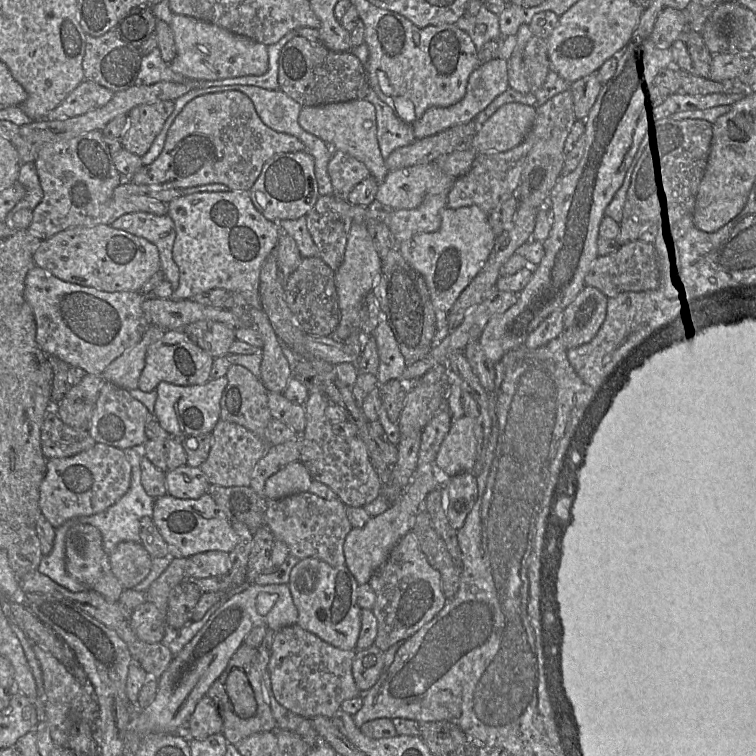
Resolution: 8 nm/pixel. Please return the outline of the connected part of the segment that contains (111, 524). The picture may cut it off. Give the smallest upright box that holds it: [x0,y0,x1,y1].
[79,448,155,555]

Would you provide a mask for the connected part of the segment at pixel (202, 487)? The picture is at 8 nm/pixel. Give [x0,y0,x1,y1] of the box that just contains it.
[165,465,210,499]

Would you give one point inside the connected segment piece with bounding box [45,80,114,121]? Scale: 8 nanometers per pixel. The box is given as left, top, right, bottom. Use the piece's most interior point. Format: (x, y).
(88, 95)

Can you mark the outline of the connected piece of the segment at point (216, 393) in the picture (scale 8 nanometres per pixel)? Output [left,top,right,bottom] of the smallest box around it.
[154,376,227,438]

